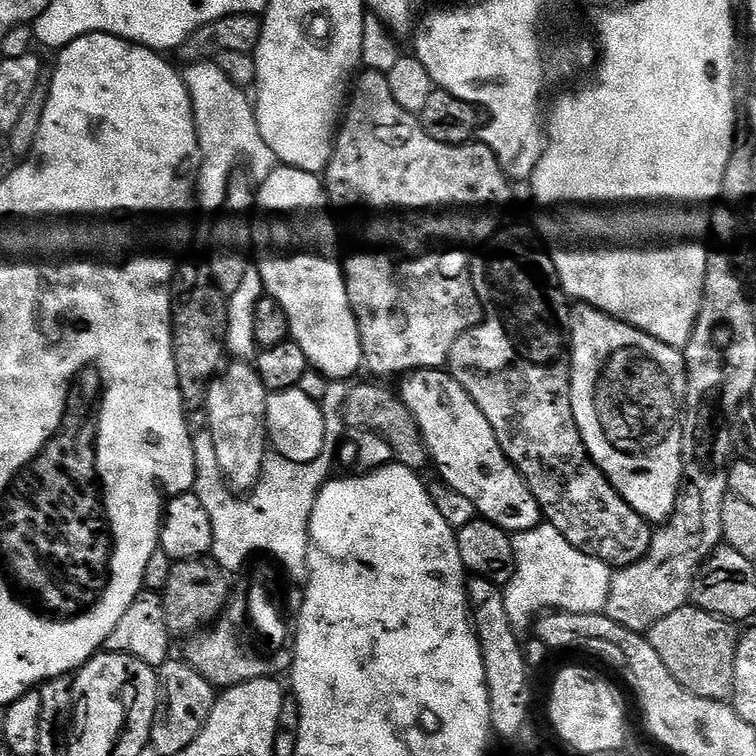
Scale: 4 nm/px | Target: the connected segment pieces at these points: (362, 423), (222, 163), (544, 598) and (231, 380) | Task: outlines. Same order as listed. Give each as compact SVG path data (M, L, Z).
M372 382L376 384L356 384L353 383L352 389L348 392L348 397L344 400L344 420L356 432L373 432L382 438L386 438L386 442L390 442L390 450L392 451L392 459L395 463L400 464L404 468L413 470L421 470L420 468L428 468L430 461L428 452L424 448L424 439L420 437L420 431L416 428L416 423L412 421L412 414L405 408L404 403L400 400L399 395L395 391L392 392L388 388L383 388L383 383Z
M197 60L185 68L188 69L183 69L182 75L186 90L190 94L200 143L200 171L196 186L198 204L201 209L223 209L227 199L228 181L237 171L236 163L239 160L245 160L252 167L251 175L260 182L272 173L278 161L274 150L266 146L258 130L256 109L249 93L234 86L234 82L230 82L230 78L226 78L226 74L222 74L222 70L218 70L212 60Z
M542 522L536 528L518 532L512 536L516 569L507 584L503 585L506 614L516 627L517 633L533 627L541 614L555 610L557 612L577 612L594 614L603 612L606 598L610 598L610 582L613 569L606 562L593 556L582 554L554 526Z
M251 363L230 364L212 381L208 391L204 403L206 413L208 412L206 432L214 442L214 454L218 454L218 466L229 488L237 494L248 494L262 480L262 473L266 468L264 448L266 452L269 447L266 402L270 393L262 386L262 378L258 378Z

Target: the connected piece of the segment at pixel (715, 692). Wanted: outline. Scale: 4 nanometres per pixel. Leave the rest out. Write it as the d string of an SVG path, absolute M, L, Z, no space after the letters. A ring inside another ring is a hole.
M685 606L662 618L662 622L653 626L646 635L658 658L662 658L666 670L670 670L677 682L690 690L690 694L727 701L732 695L736 643L741 638L741 633L732 628L735 627L731 620L712 616L695 606Z

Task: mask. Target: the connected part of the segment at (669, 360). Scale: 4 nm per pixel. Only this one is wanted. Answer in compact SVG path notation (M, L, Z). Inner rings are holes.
M579 302L573 303L571 306L573 307L572 313L567 313L566 316L566 331L570 341L570 363L572 365L570 406L574 410L574 422L582 434L582 442L586 446L590 458L596 463L598 470L602 470L602 474L606 474L610 486L614 486L614 490L618 490L618 494L622 494L624 501L644 521L647 521L649 525L659 526L672 517L672 511L676 505L676 499L684 479L682 474L682 434L684 433L682 417L684 415L684 395L688 385L688 371L686 370L684 353L681 349L670 346L666 342L658 342L658 338L654 338L626 322L615 320L613 316L598 310L594 306Z

